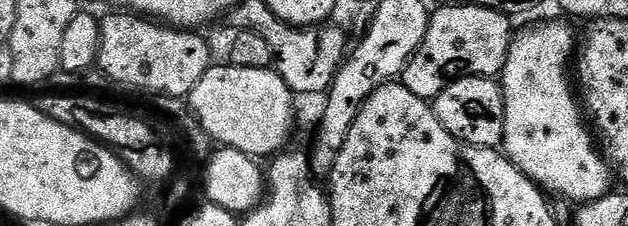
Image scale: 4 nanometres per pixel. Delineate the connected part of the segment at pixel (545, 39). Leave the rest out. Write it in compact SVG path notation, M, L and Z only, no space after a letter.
M558 20L513 33L500 77L504 94L501 151L543 193L575 200L575 205L581 206L611 194L612 169L596 143L583 105L572 87L575 56L576 32L574 36L573 30Z

